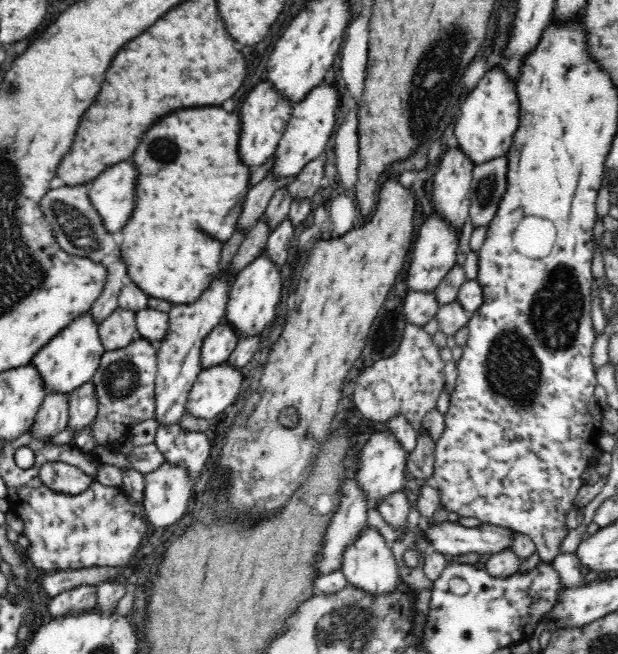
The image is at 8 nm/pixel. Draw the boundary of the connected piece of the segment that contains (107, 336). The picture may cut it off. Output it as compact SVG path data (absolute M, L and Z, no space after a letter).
M120 307L99 324L98 335L104 351L120 350L141 337L134 312Z

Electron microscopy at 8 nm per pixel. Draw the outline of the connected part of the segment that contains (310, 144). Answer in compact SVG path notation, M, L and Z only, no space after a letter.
M328 84L313 88L301 103L292 107L290 121L277 144L274 163L269 171L274 179L296 178L306 164L318 159L318 156L326 150L326 144L330 140L330 134L336 126L338 117L336 104L338 104L338 90Z

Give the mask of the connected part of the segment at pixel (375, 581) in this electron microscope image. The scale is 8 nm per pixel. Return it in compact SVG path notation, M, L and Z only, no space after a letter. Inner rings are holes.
M368 527L352 546L346 547L341 571L344 573L348 584L358 587L359 590L373 596L373 598L386 598L386 596L394 594L398 590L398 583L401 581L393 550L381 534Z

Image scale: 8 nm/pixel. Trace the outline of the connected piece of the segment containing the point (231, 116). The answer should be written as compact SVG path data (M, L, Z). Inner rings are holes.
M190 108L190 110L176 110L172 114L166 114L164 118L160 118L158 122L154 122L154 126L150 126L150 130L146 130L146 134L142 136L142 142L138 144L134 156L132 156L132 162L134 166L138 168L138 180L136 180L136 206L134 206L134 214L130 218L130 222L126 224L126 228L122 230L122 244L120 244L120 258L124 260L126 268L128 268L128 274L130 278L146 292L154 298L160 298L168 300L173 304L182 304L182 303L192 303L199 296L202 296L202 293L210 286L214 274L218 272L219 265L222 258L222 242L218 240L228 240L235 231L237 230L237 222L240 218L240 213L242 212L243 204L245 201L245 196L248 194L248 182L250 180L250 169L246 168L244 164L240 164L236 158L238 156L238 138L240 138L240 118L238 114L234 112L226 112L224 108ZM162 210L168 210L172 212L172 216L180 216L180 218L186 218L186 220L192 220L196 222L202 230L194 230L194 228L172 228L168 226L168 222L162 222Z

